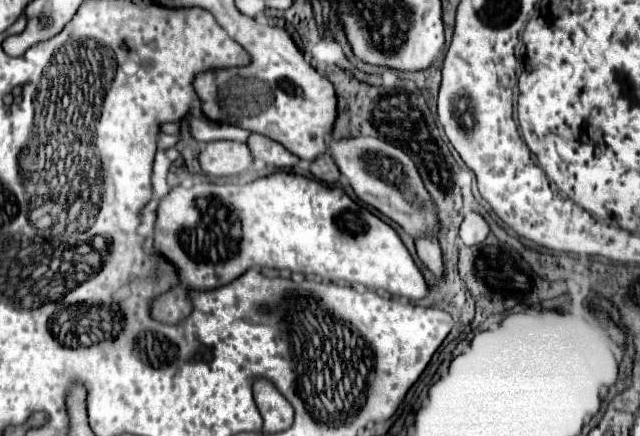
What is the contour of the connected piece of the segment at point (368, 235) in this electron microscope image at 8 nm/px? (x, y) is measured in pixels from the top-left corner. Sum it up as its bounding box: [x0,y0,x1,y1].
[151,171,429,323]

